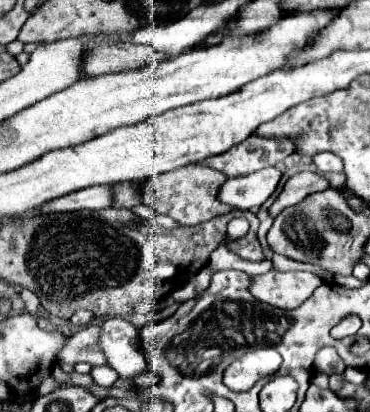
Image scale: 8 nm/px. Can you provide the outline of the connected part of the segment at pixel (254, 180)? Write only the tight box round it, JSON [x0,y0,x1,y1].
[219,167,281,211]

